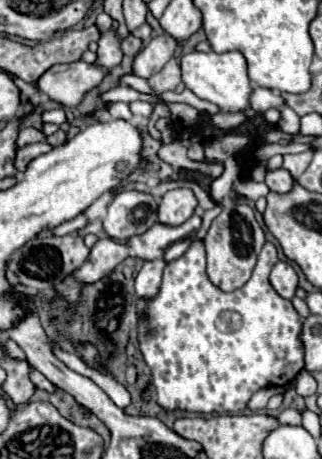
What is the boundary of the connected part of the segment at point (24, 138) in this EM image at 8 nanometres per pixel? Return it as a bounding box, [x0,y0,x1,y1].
[17,127,45,147]

